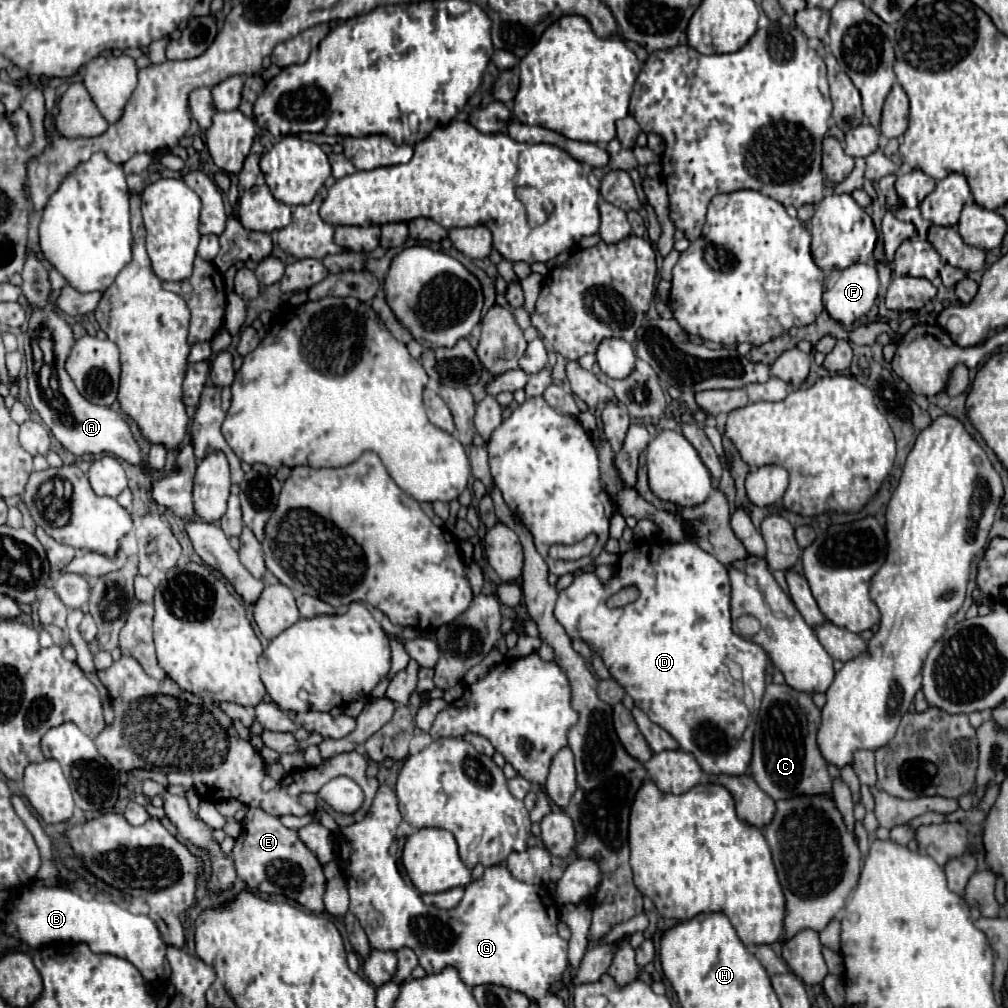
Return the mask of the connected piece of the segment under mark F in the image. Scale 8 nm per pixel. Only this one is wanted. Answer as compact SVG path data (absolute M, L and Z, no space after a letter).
M854 263L842 271L824 289L824 307L834 321L850 327L866 315L878 295L878 273L874 265Z

